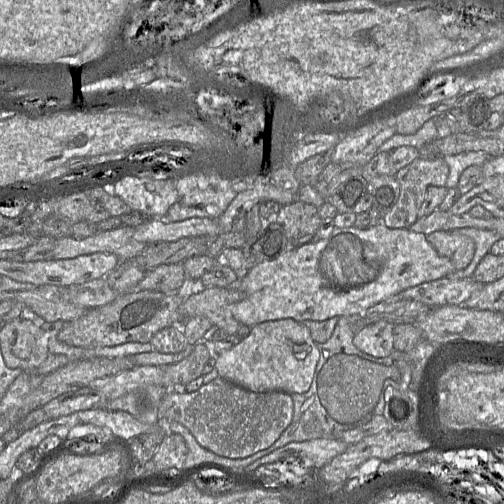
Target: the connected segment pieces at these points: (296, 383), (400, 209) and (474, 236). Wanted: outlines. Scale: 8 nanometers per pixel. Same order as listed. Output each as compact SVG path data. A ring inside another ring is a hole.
M286 318L253 326L246 338L221 352L215 358L213 366L218 372L218 377L255 393L283 391L289 394L303 394L311 386L319 359L320 352L309 329L301 322Z
M442 157L426 160L416 158L395 173L400 184L397 202L383 215L382 223L391 229L409 229L418 216L429 187L443 187L449 176L449 166Z
M458 228L449 230L454 234L461 234L470 237L475 243L475 253L470 264L463 270L453 272L446 277L457 277L460 279L471 278L474 271L483 257L490 252L492 245L500 240L502 236L494 231L478 228Z

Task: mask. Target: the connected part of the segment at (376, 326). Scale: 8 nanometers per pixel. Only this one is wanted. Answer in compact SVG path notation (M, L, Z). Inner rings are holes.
M377 321L365 327L359 327L353 338L354 345L363 353L376 358L387 357L394 350L393 324Z

